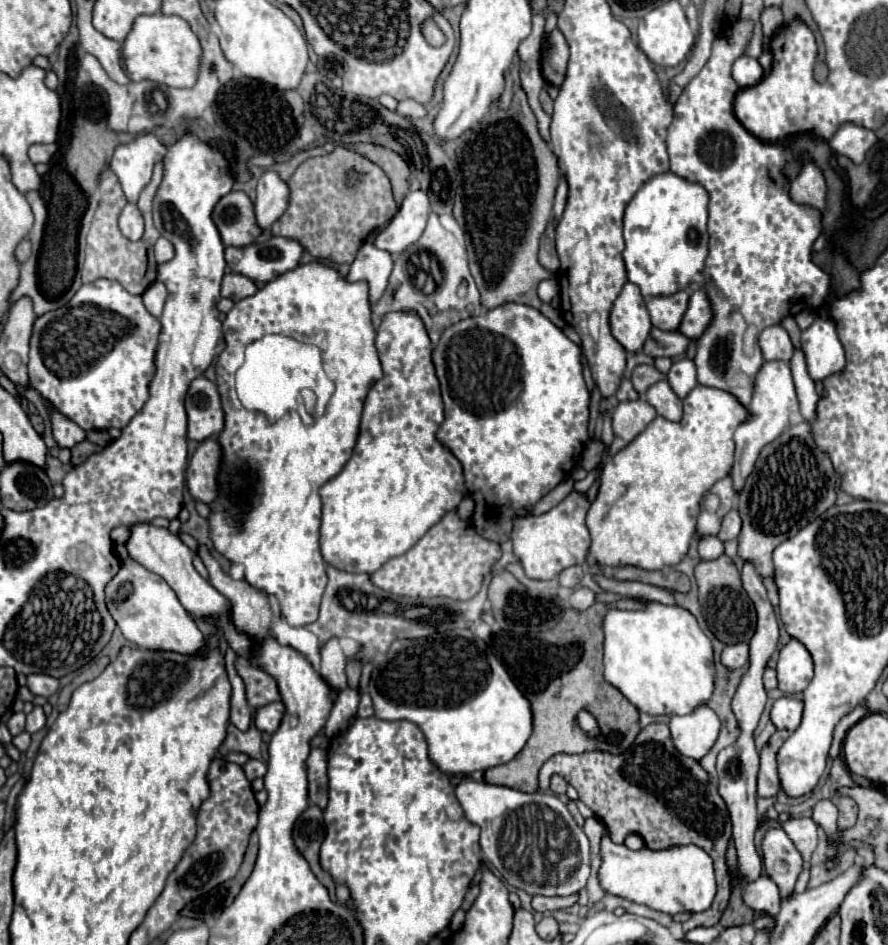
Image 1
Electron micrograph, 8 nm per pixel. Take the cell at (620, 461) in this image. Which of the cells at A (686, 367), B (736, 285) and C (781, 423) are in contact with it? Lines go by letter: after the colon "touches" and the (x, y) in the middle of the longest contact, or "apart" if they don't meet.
A: touches (691, 390)
B: touches (725, 391)
C: touches (733, 437)

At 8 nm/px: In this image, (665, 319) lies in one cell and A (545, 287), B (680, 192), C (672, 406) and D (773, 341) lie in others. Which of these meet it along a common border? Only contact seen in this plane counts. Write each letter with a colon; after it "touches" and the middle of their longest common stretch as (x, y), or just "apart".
A: apart
B: touches (666, 295)
C: apart
D: apart

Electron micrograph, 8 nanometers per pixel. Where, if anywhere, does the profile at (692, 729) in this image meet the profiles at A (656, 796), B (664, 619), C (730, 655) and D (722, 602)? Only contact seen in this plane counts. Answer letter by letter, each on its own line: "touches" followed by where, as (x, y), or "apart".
A: touches (677, 748)
B: touches (688, 713)
C: apart
D: apart

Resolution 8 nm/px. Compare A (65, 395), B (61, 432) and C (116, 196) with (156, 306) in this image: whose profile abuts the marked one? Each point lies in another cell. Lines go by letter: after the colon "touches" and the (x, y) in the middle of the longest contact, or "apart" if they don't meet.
A: touches (147, 309)
B: apart
C: touches (148, 287)

